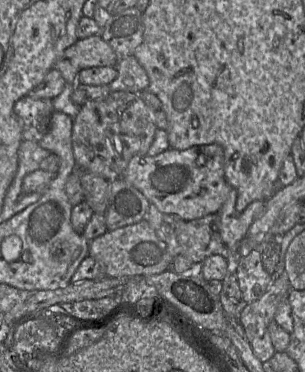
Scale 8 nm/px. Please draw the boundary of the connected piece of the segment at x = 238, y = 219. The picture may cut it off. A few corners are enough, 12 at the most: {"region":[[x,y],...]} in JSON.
{"region":[[232,187],[217,212],[223,243],[238,254],[251,224],[263,213],[266,200],[235,208]]}

